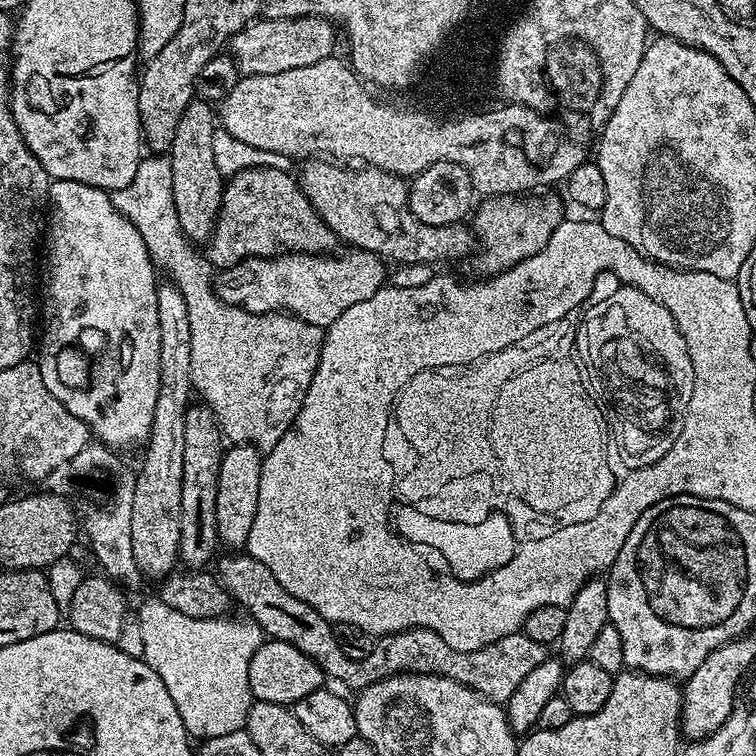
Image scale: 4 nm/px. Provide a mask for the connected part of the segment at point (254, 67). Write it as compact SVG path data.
M295 16L281 20L257 18L232 36L230 55L240 76L282 74L282 70L314 66L314 62L322 62L322 58L333 55L336 36L332 28L333 21L322 16Z

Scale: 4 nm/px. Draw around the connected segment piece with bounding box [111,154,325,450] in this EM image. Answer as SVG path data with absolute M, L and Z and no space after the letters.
M152 154L149 157L149 160L148 157L141 159L130 186L122 186L122 190L111 193L114 206L138 230L138 234L142 234L142 242L146 242L146 250L153 265L163 275L164 272L168 275L165 277L171 284L182 290L186 314L190 314L192 387L198 393L199 399L214 414L223 439L232 444L253 444L261 450L273 448L282 438L282 434L290 430L306 398L306 390L310 390L310 382L314 378L314 370L318 370L318 358L322 354L325 329L287 314L255 316L244 308L230 306L221 300L214 287L212 263L203 251L195 252L192 249L195 248L193 241L184 235L178 222L178 210L174 210L171 159L164 154Z

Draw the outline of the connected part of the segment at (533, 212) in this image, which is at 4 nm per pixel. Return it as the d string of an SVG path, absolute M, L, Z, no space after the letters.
M552 194L489 196L475 205L470 228L478 245L474 259L476 258L476 268L480 274L485 277L496 276L510 266L538 254L538 250L546 246L550 234L554 234L554 230L566 216L565 201L548 195Z

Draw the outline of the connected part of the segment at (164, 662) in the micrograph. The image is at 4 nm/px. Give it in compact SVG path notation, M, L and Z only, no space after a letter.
M158 598L146 601L140 608L142 659L162 678L166 690L170 690L170 698L174 698L174 706L178 706L178 714L182 714L189 737L200 742L241 731L247 725L248 711L254 702L250 690L250 658L254 658L254 650L258 650L266 637L250 618L228 619L227 615L201 620L186 618Z

